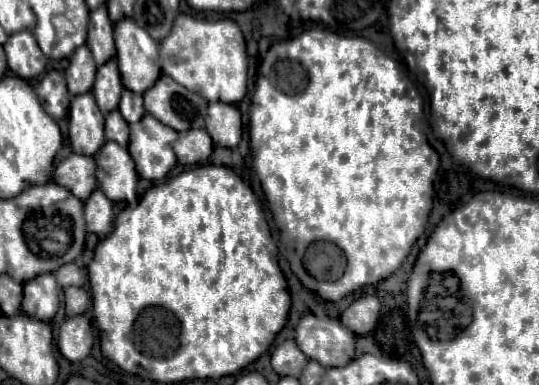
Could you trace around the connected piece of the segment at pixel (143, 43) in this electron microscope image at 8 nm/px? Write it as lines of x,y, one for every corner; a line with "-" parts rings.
131,18
115,24
116,59
125,88
143,94
157,82
162,70
157,66
157,42

